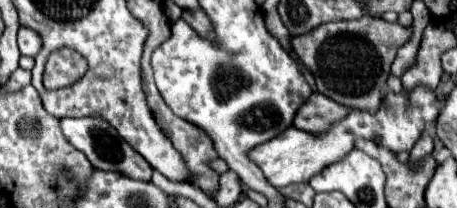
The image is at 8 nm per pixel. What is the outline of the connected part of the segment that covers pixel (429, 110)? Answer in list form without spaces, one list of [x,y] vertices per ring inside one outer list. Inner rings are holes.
[[[416,86],[410,92],[402,90],[402,92],[386,92],[378,112],[370,114],[366,110],[360,108],[352,108],[348,112],[346,118],[342,118],[340,122],[334,122],[328,130],[324,132],[304,132],[298,130],[294,126],[286,128],[284,132],[280,132],[274,140],[254,148],[254,152],[250,152],[252,160],[260,164],[262,172],[266,174],[266,180],[274,186],[274,188],[282,188],[282,186],[290,186],[290,184],[300,184],[300,182],[308,182],[312,176],[320,174],[326,166],[342,160],[346,156],[346,152],[352,152],[356,148],[356,140],[378,140],[378,144],[394,154],[400,152],[410,152],[414,148],[414,144],[422,138],[422,132],[426,132],[430,128],[430,124],[434,124],[438,118],[438,98],[436,92],[428,86]]]

